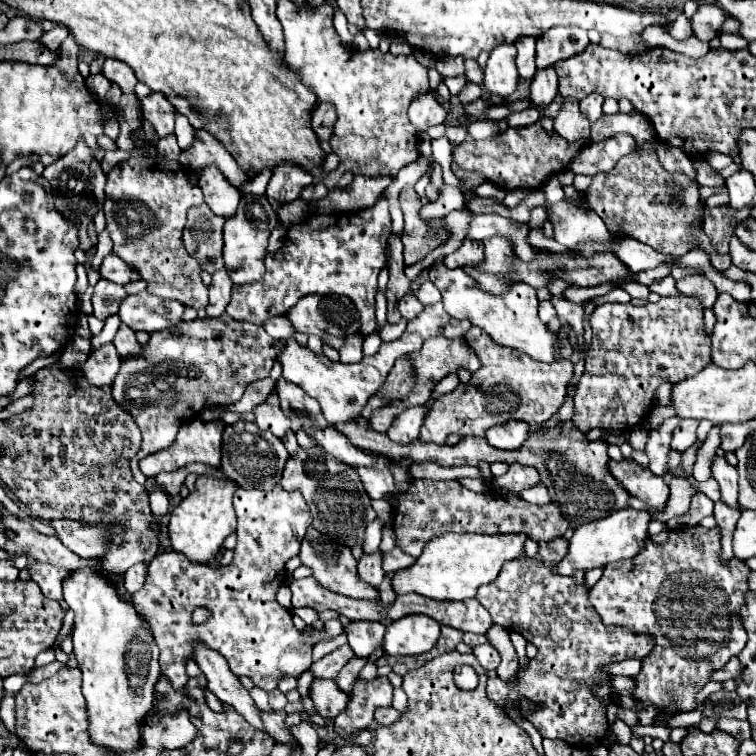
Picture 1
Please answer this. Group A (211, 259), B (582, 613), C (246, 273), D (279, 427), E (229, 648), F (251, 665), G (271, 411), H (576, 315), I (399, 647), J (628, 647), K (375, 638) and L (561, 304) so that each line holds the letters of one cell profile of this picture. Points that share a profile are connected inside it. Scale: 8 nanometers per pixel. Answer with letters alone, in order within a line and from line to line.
A
B J
C
D G
E F
H L
I
K

